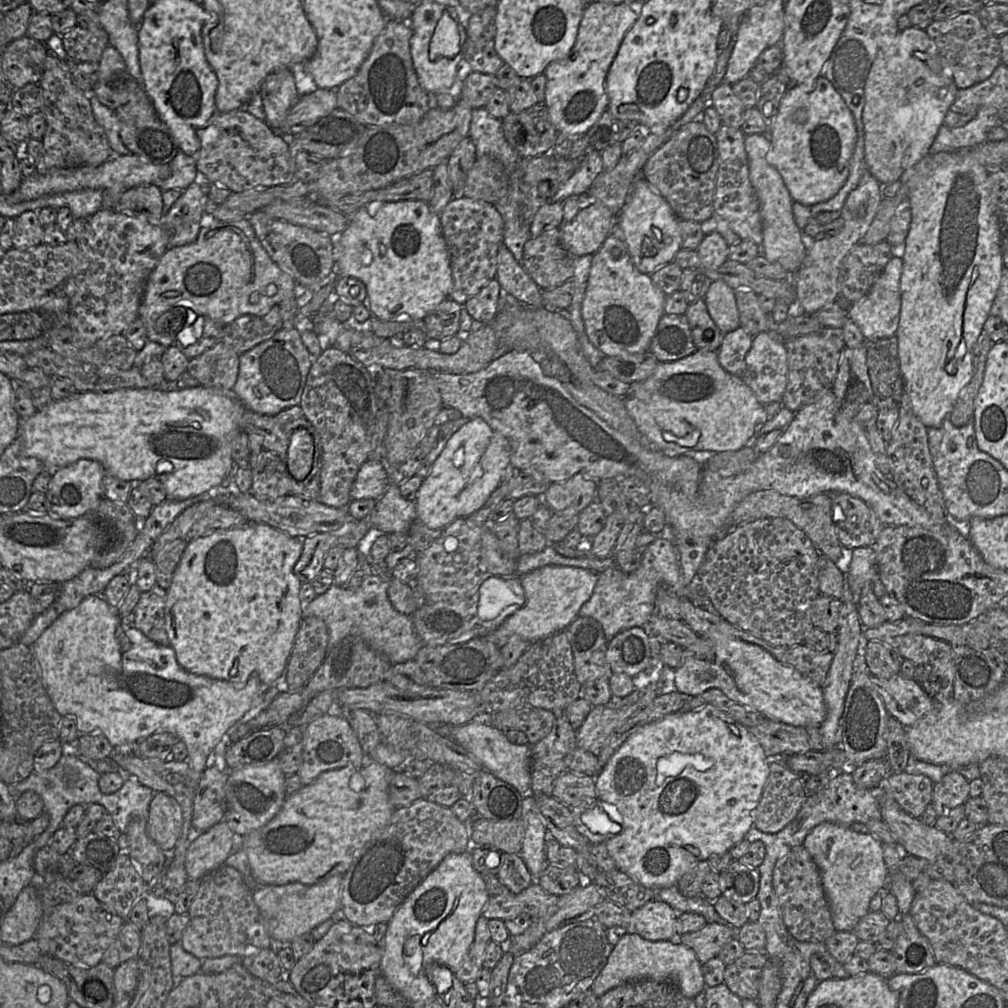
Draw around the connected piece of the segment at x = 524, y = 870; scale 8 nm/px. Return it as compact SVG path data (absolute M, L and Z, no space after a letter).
M503 853L497 876L500 882L514 894L521 893L533 883L533 876L520 854L516 853Z

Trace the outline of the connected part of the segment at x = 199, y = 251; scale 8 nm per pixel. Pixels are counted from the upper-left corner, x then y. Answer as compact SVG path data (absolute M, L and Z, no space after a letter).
M204 213L197 239L186 245L168 247L150 273L139 306L139 319L146 327L148 340L169 347L176 338L176 331L159 333L155 325L157 319L174 306L184 306L197 315L228 325L242 315L265 315L273 306L280 305L284 300L295 298L295 285L296 281L292 274L271 259L256 237L248 217L221 221Z

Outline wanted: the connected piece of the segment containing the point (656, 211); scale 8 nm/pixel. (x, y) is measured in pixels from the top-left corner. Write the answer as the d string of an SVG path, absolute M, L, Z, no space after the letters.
M642 176L632 183L627 201L616 216L618 234L625 242L635 267L641 272L651 275L658 268L674 261L677 252L682 249L682 238L679 230L679 219L668 202Z

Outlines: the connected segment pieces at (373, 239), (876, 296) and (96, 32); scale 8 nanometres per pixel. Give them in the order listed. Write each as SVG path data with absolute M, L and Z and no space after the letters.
M420 200L380 203L375 212L378 204L370 203L349 216L350 223L340 240L341 257L332 272L337 278L354 277L364 283L372 316L382 321L400 320L399 316L423 320L449 298L453 287L450 254L439 215Z
M893 256L874 282L870 291L851 305L848 316L858 326L865 340L878 340L896 335L900 320L900 278L902 269L902 260Z
M78 25L61 35L68 58L78 62L96 62L109 45L107 32L102 28L86 29Z

